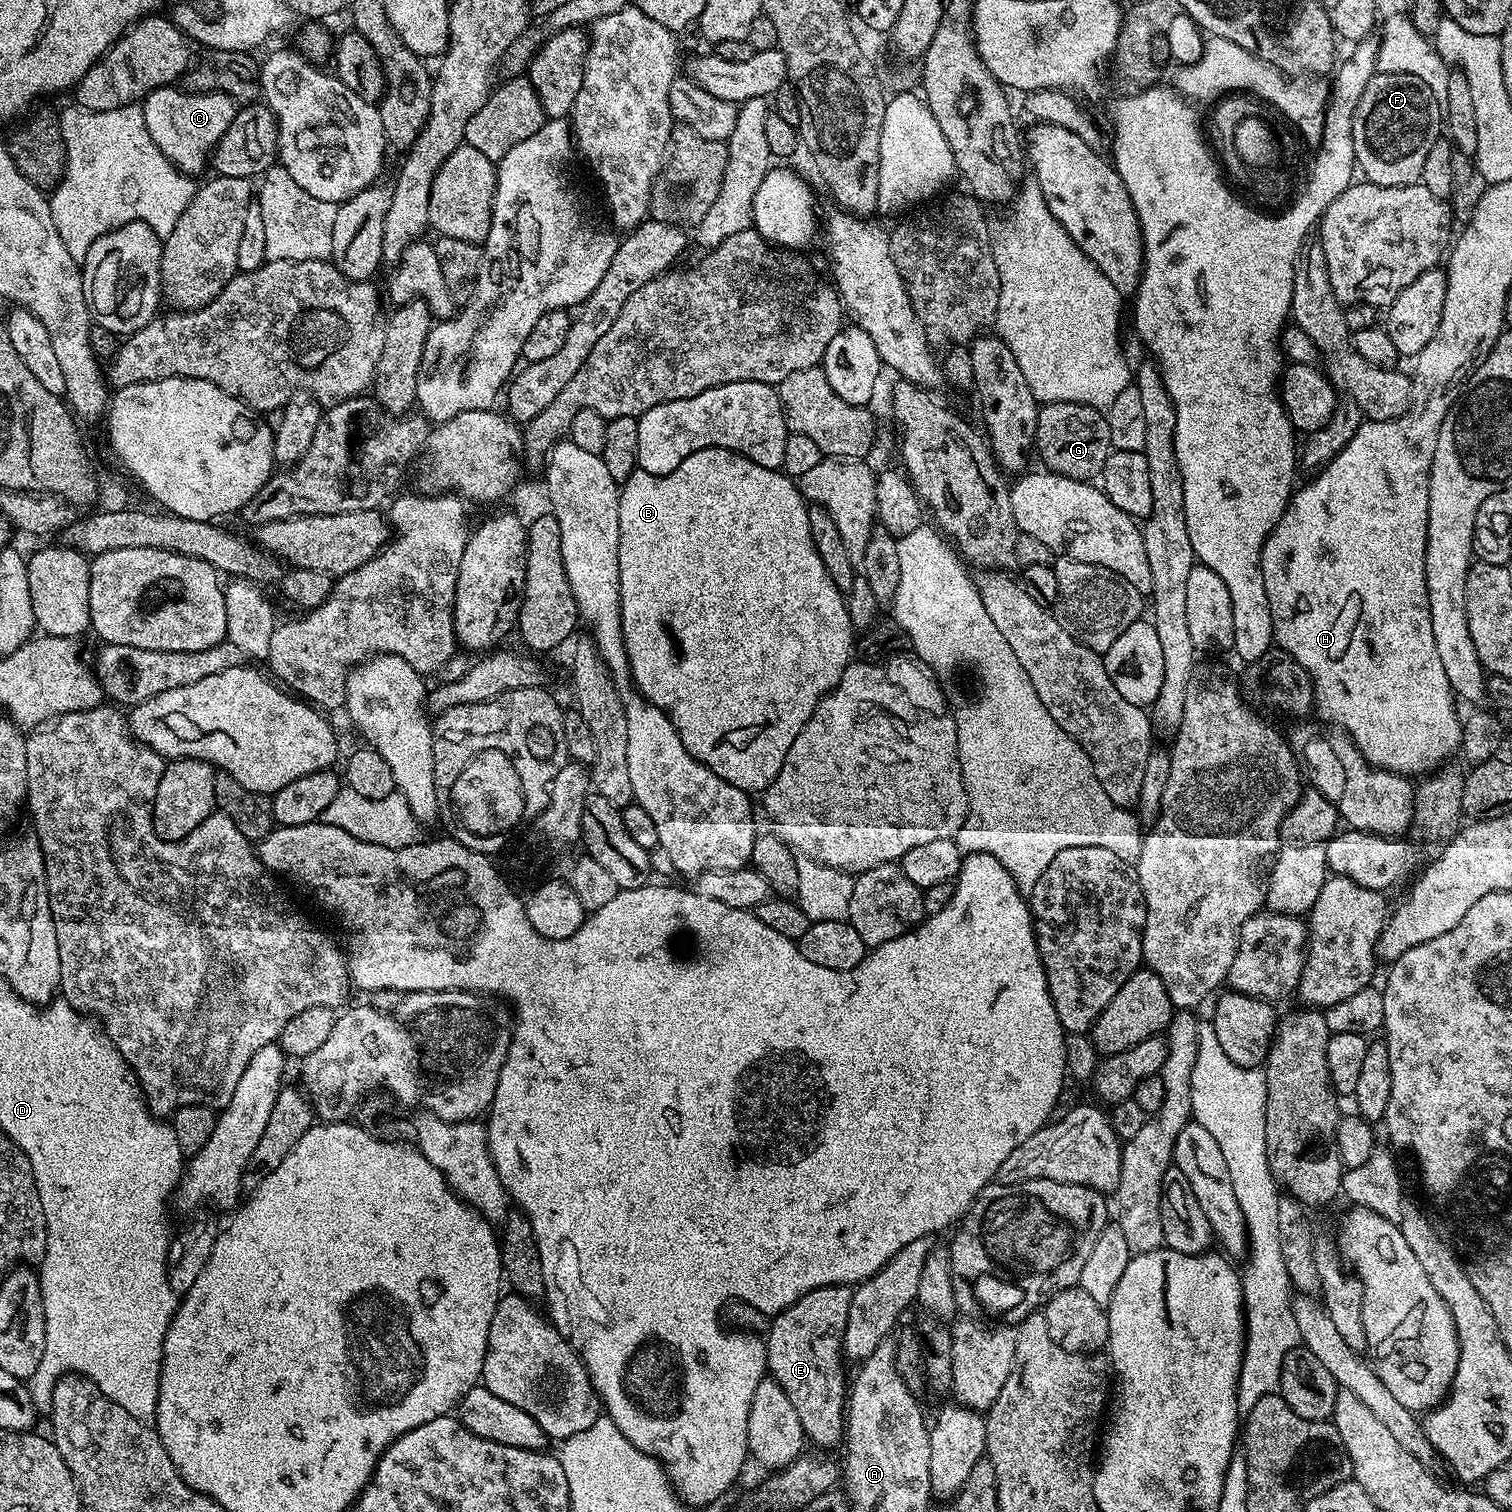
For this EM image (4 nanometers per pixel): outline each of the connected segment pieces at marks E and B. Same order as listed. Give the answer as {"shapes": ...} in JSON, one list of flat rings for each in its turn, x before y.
{"shapes":[[[847,1284,810,1290,798,1302,776,1313,772,1329,766,1335,767,1371,786,1390,786,1398,794,1405,805,1437,820,1450,832,1450,846,1436,846,1376,844,1380,840,1373,840,1360,851,1297,852,1288]],[[707,448,690,454,670,474,655,476,639,470,632,472,620,488,618,510,618,570,620,571,620,617,622,638,632,671,632,683,640,695,661,708,682,738,682,746,698,762,702,762,718,778,738,786,749,794,763,793,778,778,782,762,794,738,806,726,818,702,831,692,853,659,854,629,848,613,845,593,834,586,834,578,826,570,810,534,809,505,800,493,797,481,783,471,758,466,737,452,725,448]]]}

